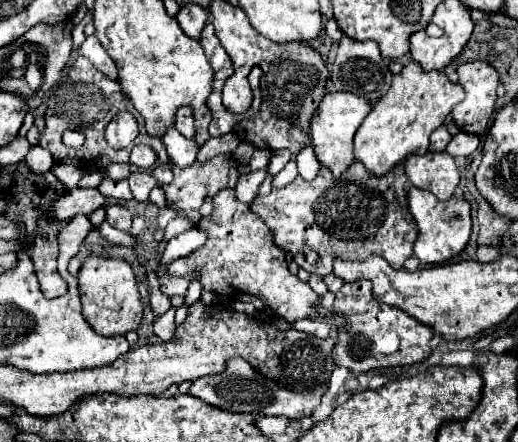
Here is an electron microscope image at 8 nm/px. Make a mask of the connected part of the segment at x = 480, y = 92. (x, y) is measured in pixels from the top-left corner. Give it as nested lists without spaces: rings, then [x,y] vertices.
[[[464,62],[458,64],[456,74],[466,98],[454,106],[452,118],[462,132],[484,134],[494,112],[498,72],[486,62]]]

